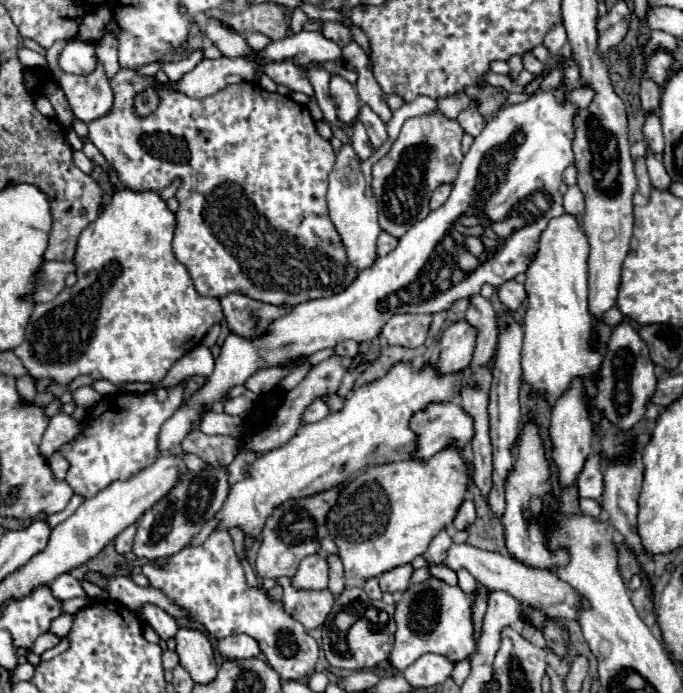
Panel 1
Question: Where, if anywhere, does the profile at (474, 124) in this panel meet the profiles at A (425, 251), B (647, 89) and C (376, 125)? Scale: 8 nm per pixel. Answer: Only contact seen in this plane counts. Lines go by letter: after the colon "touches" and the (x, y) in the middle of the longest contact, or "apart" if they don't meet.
A: touches (482, 129)
B: apart
C: apart

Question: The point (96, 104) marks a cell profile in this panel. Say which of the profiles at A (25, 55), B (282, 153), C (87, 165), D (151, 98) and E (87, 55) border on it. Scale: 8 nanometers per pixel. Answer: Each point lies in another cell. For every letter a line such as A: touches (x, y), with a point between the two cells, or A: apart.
A: touches (47, 62)
B: touches (112, 106)
C: apart
D: apart
E: touches (72, 73)

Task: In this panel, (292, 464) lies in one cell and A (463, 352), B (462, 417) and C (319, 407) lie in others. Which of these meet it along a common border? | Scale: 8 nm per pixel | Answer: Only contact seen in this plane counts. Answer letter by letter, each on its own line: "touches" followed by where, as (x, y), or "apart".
A: touches (446, 373)
B: touches (422, 410)
C: touches (318, 420)

